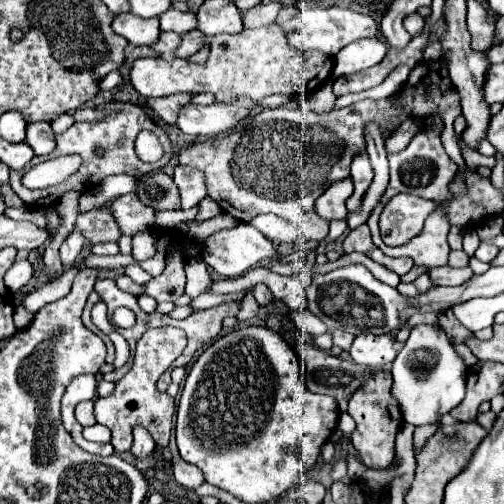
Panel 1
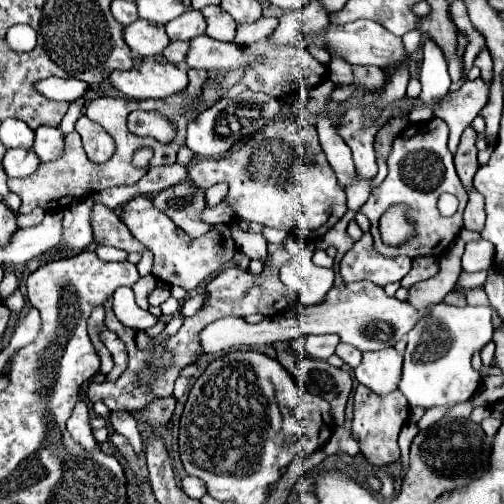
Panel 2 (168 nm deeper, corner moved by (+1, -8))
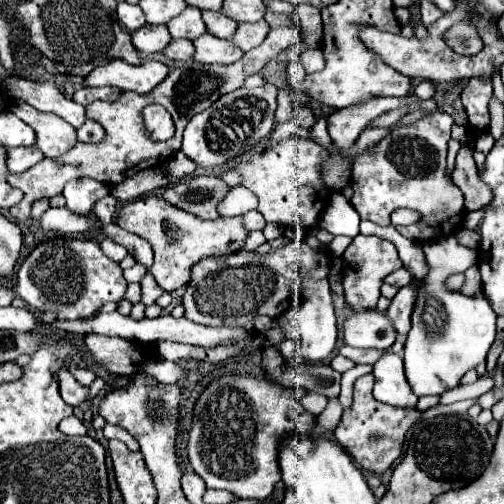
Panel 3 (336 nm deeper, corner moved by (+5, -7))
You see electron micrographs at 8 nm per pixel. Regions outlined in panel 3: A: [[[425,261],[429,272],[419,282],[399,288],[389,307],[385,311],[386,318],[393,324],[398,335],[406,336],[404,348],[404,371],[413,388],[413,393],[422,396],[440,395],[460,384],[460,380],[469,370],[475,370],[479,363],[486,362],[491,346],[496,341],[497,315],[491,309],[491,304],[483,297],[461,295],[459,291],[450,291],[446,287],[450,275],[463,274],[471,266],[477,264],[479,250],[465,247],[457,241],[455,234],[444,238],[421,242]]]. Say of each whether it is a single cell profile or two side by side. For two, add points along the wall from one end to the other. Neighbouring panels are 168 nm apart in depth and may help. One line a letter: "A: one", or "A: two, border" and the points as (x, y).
A: two, border (418, 283), (410, 314), (410, 328), (406, 335)

